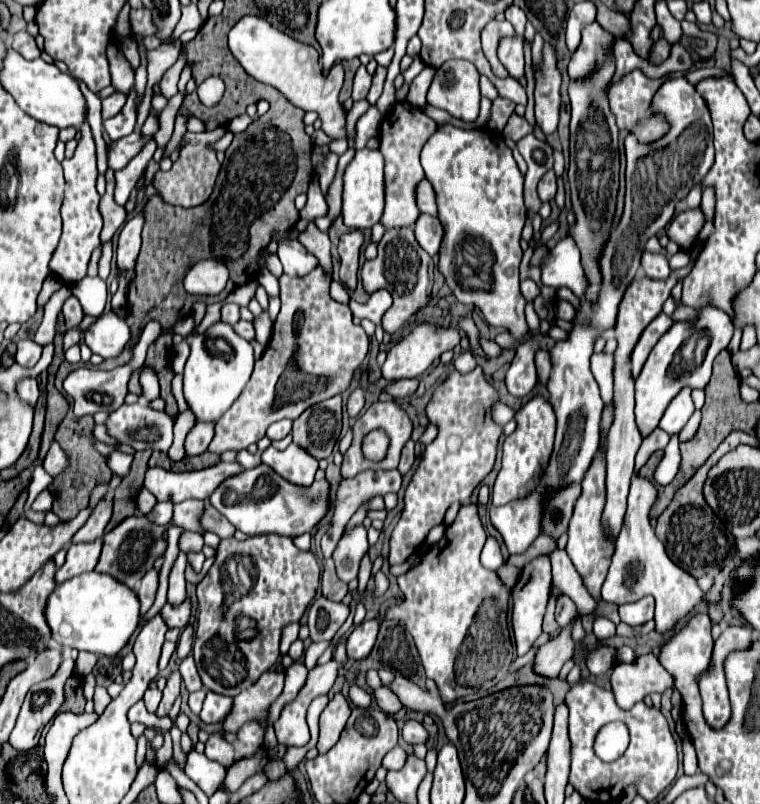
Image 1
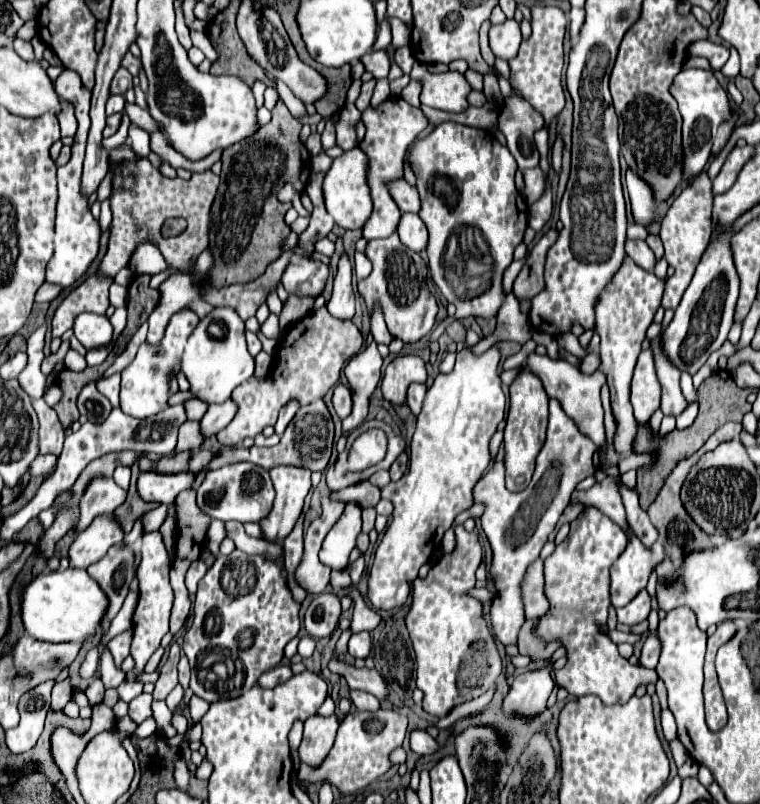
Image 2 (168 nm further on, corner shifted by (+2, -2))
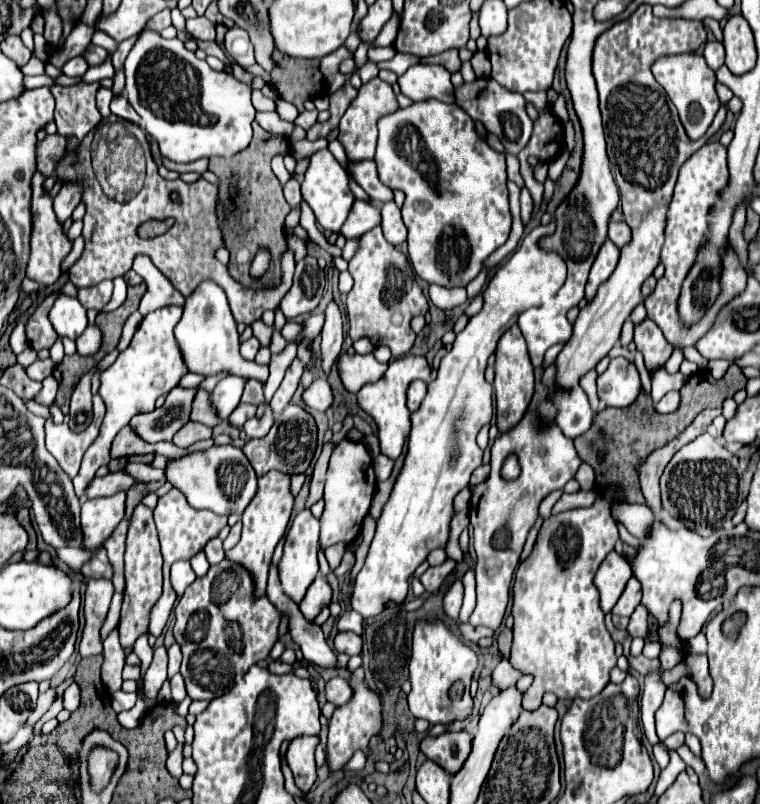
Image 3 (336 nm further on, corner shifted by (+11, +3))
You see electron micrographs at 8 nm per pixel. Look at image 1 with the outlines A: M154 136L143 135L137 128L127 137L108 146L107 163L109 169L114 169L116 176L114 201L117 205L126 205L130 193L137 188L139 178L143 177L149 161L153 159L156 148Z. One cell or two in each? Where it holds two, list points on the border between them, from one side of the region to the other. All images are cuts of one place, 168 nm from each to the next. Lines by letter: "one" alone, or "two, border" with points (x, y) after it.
A: two, border (153, 140), (151, 139), (124, 166), (114, 171)

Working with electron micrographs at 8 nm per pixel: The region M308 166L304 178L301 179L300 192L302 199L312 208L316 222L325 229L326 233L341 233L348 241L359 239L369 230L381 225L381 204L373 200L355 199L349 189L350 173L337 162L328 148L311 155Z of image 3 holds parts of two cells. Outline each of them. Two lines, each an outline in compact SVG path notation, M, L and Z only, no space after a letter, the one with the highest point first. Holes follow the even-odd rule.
M328 148L311 155L308 166L300 183L302 199L312 208L317 219L316 222L325 229L326 233L340 233L340 229L349 217L351 207L356 200L353 192L349 189L350 173L337 162Z
M355 200L349 217L343 223L340 233L348 240L359 239L382 222L381 204L373 200Z

